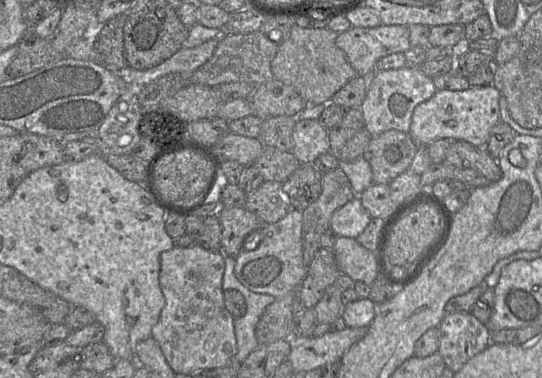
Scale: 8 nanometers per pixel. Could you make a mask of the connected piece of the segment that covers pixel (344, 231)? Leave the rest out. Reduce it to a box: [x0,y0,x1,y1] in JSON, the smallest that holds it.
[330,197,371,239]

